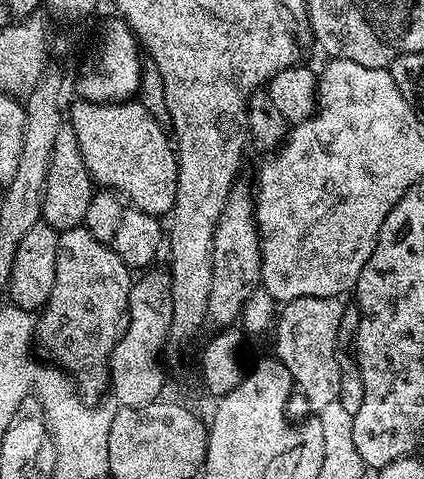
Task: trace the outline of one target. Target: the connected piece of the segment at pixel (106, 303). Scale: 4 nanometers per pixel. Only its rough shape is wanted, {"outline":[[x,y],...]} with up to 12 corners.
{"outline":[[85,227],[60,233],[35,344],[86,397],[109,359],[133,282]]}

